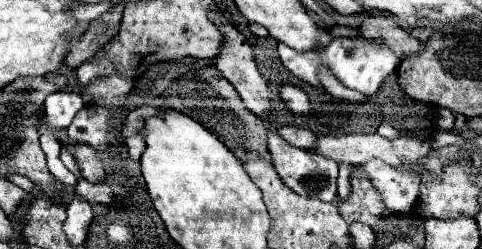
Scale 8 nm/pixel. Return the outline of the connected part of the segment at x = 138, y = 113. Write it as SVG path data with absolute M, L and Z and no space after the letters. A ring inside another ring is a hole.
M143 105L143 107L133 109L133 111L127 115L127 123L125 123L123 135L129 137L129 135L139 133L141 127L145 125L145 121L147 121L149 117L159 117L159 115L163 115L163 111L157 109L157 107L149 107L149 105Z

